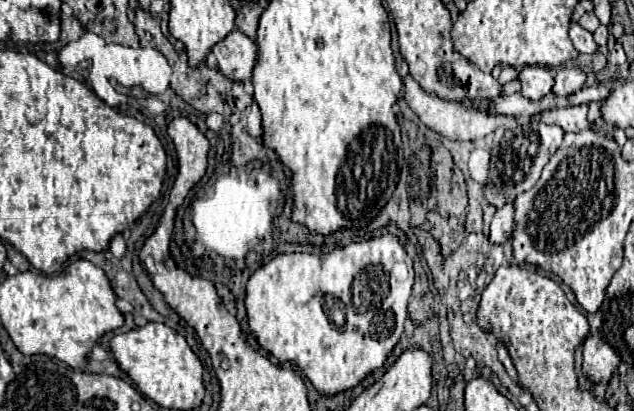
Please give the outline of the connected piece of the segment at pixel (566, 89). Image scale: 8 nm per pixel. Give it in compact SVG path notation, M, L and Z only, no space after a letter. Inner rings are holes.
M561 67L555 71L555 83L551 87L551 93L557 97L569 97L575 91L579 91L585 83L585 73L575 67Z

